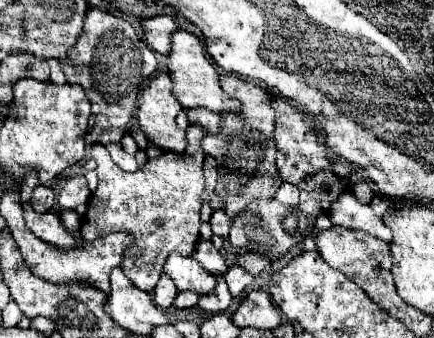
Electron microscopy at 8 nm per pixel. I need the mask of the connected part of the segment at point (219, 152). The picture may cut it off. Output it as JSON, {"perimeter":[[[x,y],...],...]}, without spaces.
{"perimeter":[[[220,74],[218,80],[222,82],[222,90],[226,90],[230,98],[242,102],[242,114],[222,114],[220,132],[206,136],[202,140],[202,148],[218,164],[216,194],[226,204],[224,212],[230,218],[236,218],[236,214],[244,210],[244,206],[252,200],[272,198],[282,184],[274,164],[274,110],[270,108],[272,96],[260,86],[232,74]]]}

